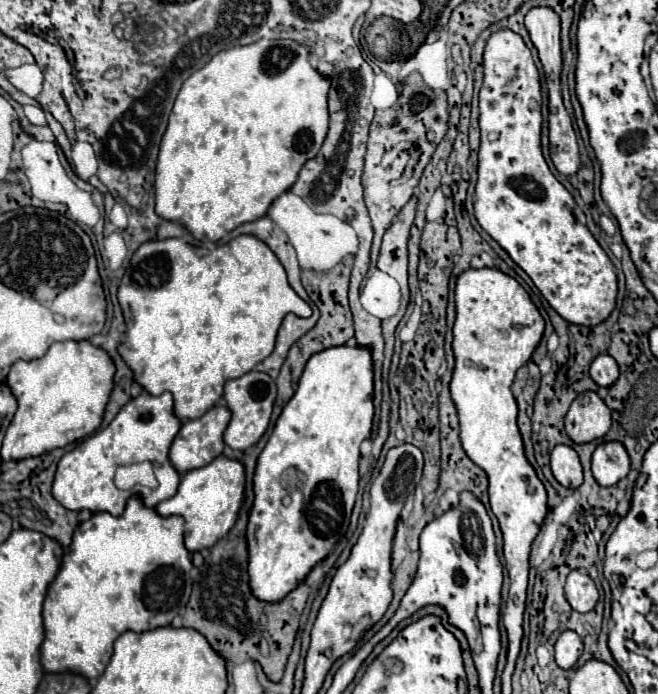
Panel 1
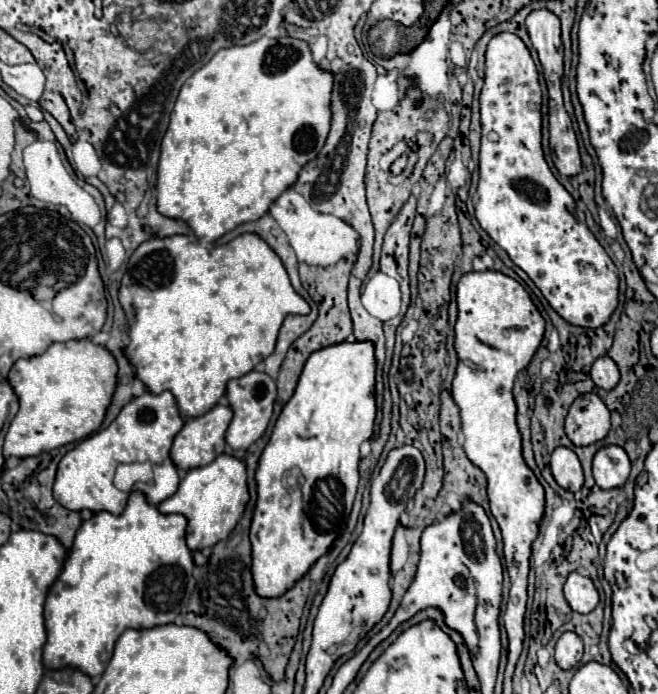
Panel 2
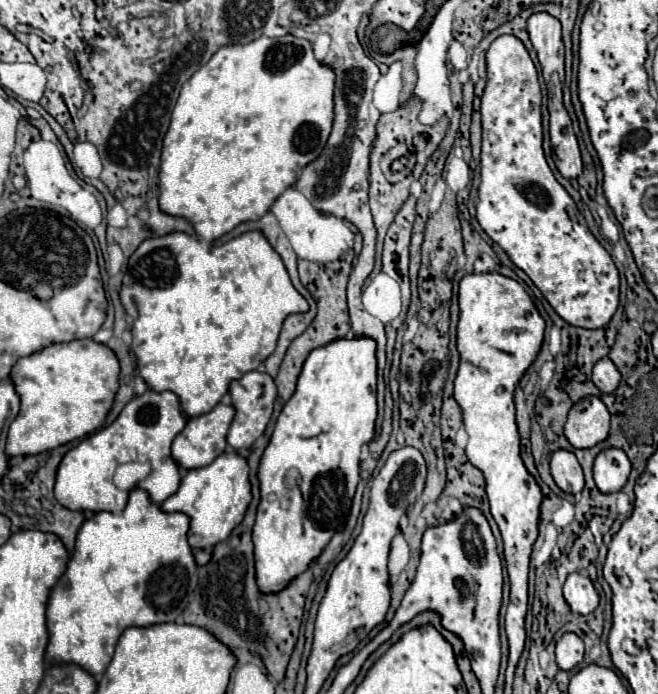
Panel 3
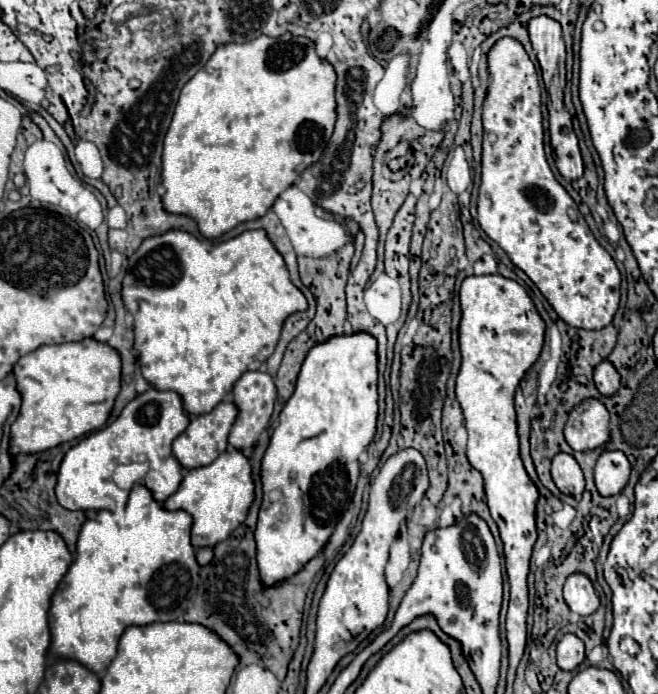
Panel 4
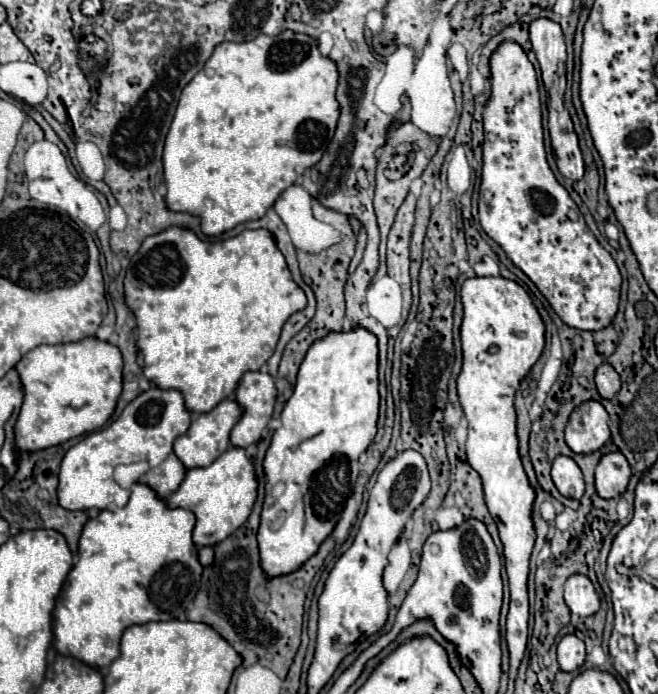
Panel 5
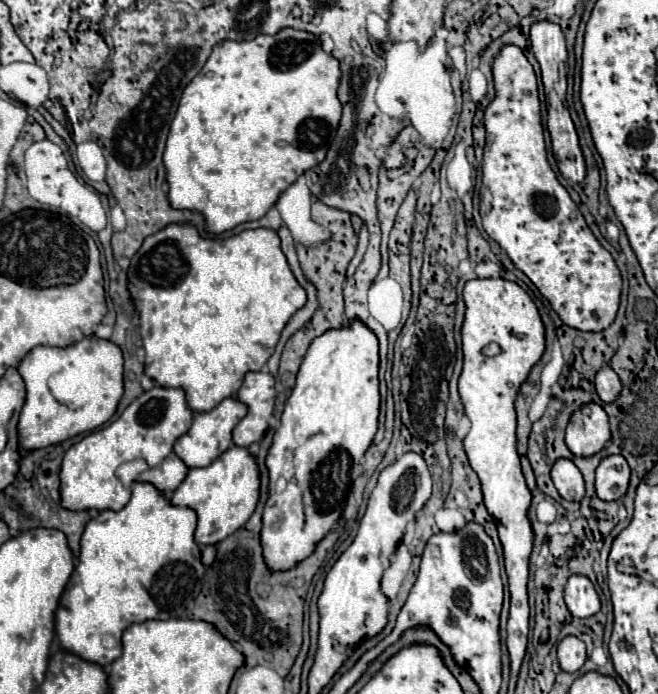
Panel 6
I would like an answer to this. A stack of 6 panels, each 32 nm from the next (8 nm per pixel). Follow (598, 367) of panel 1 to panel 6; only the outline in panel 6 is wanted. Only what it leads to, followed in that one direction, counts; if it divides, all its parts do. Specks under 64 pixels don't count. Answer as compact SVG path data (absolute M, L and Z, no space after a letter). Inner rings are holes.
M610 366L602 368L596 374L596 392L598 392L600 400L606 402L606 404L612 404L620 396L622 384L620 384L620 378L616 376L616 372Z

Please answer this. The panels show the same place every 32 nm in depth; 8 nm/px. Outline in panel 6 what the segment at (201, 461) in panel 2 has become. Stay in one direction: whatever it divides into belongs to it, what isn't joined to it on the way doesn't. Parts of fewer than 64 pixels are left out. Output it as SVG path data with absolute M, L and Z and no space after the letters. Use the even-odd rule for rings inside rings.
M226 398L216 408L212 408L210 412L198 412L194 416L194 422L192 422L190 430L176 440L174 452L182 458L182 462L188 468L210 466L222 452L228 450L228 446L232 444L232 430L246 416L246 412L248 412L246 404L240 402L238 398Z

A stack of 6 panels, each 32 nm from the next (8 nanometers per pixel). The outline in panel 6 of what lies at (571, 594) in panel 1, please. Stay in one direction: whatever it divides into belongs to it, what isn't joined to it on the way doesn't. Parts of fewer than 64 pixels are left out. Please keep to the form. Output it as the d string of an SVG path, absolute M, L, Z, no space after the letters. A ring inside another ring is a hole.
M586 576L568 578L564 600L574 618L590 618L600 610L600 598L594 590L594 584Z

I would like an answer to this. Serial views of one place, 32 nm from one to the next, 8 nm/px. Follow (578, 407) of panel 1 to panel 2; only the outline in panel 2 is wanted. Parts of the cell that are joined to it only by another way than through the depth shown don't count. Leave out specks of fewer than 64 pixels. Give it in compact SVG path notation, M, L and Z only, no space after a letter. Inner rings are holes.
M598 394L574 400L566 416L566 436L574 446L590 446L606 438L610 430L610 410Z

